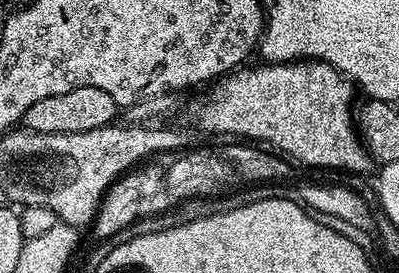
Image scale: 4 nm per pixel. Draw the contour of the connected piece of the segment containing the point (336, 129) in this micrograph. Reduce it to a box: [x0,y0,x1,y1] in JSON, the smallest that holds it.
[193,61,375,173]

